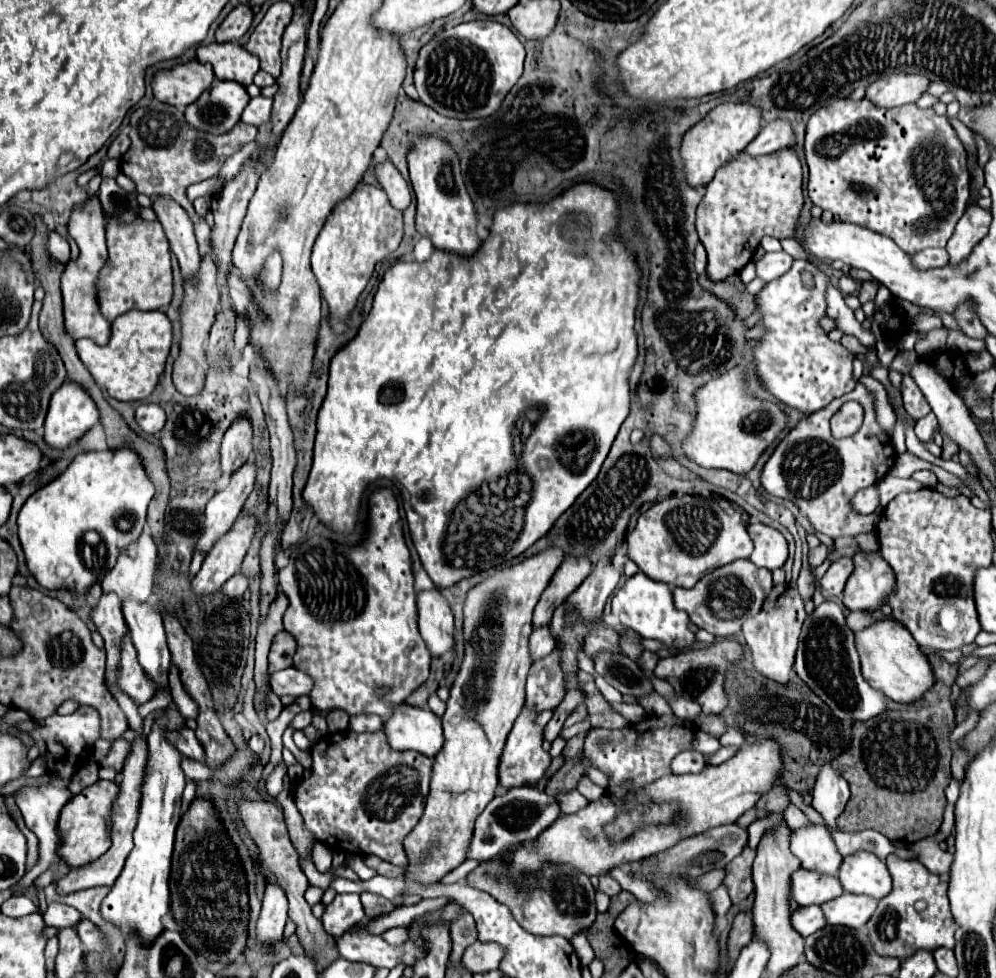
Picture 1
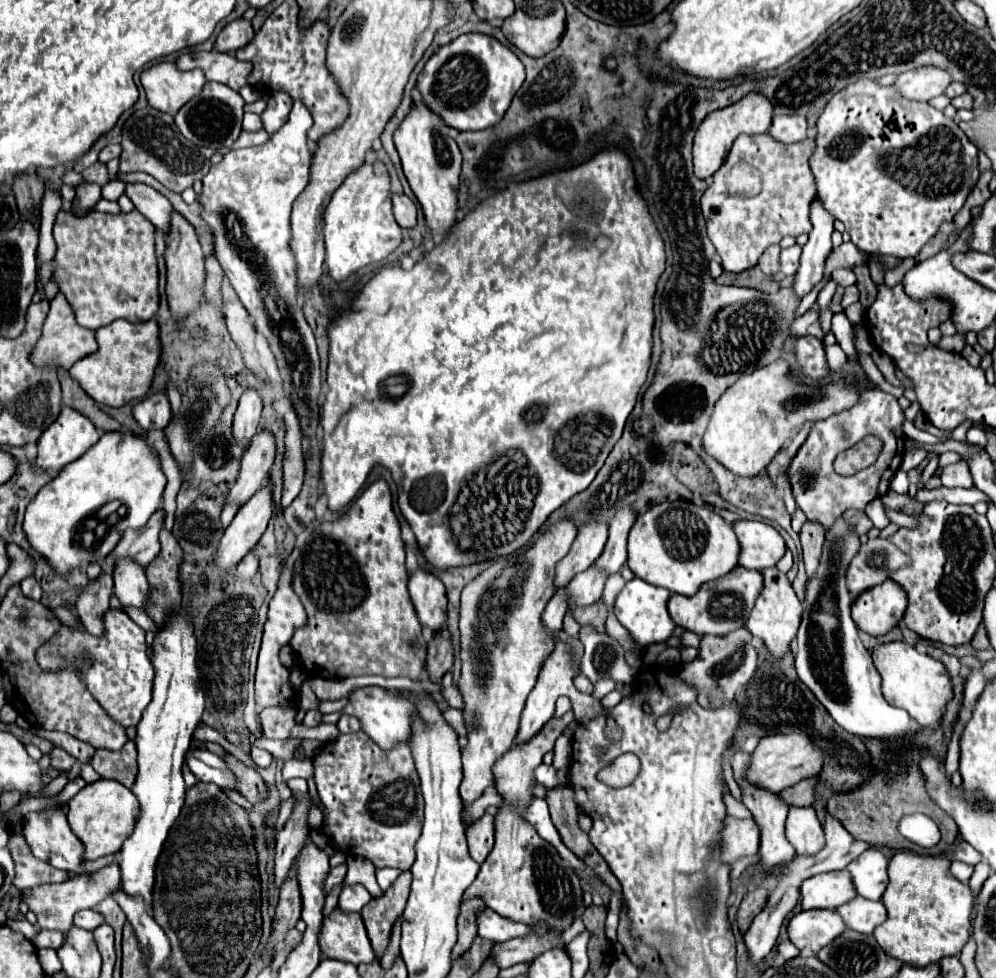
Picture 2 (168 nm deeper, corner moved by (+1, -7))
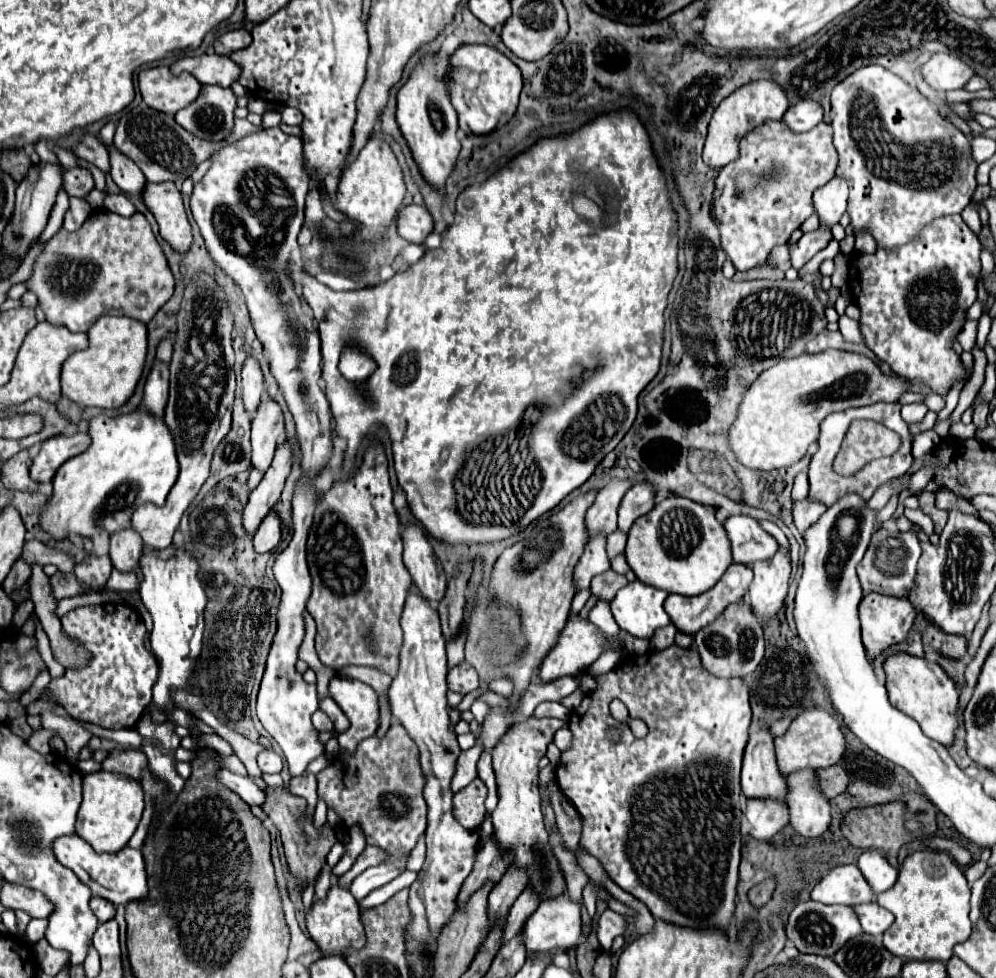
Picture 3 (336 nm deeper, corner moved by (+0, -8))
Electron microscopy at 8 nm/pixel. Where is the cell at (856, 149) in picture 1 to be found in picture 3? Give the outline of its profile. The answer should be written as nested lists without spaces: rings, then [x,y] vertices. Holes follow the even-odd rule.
[[[868,65],[864,69],[858,69],[856,73],[848,75],[840,85],[836,85],[836,89],[832,91],[832,129],[834,129],[834,147],[838,151],[838,167],[836,167],[836,177],[844,179],[850,187],[850,199],[848,199],[848,217],[850,217],[850,225],[854,229],[854,233],[870,233],[878,247],[884,249],[894,249],[894,247],[902,247],[906,243],[910,243],[914,237],[918,237],[918,233],[930,225],[934,219],[938,217],[946,217],[946,215],[956,215],[962,213],[966,209],[966,205],[972,199],[972,193],[976,189],[976,169],[978,163],[972,157],[972,147],[970,147],[970,139],[956,129],[948,119],[944,119],[938,109],[912,85],[908,85],[906,81],[902,81],[898,75],[890,73],[888,69],[880,67],[880,65]]]

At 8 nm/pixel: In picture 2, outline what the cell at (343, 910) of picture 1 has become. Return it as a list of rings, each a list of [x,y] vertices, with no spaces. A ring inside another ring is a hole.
[[[361,884],[345,886],[339,896],[339,908],[343,912],[359,912],[367,902],[371,900],[371,894]]]

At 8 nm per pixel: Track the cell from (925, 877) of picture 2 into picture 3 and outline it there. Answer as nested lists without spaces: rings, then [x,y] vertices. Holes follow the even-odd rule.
[[[946,851],[910,853],[894,887],[880,893],[876,901],[894,915],[894,923],[884,933],[884,947],[904,961],[948,961],[954,955],[954,945],[970,937],[970,887]]]

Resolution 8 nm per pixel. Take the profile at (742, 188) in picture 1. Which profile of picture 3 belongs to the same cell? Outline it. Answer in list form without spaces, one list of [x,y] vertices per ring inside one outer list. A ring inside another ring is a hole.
[[[766,121],[742,137],[740,157],[720,169],[712,201],[720,245],[736,271],[748,271],[766,263],[770,249],[788,241],[790,233],[814,213],[812,193],[834,177],[834,169],[836,149],[828,123],[820,123],[808,133],[792,133],[782,121]],[[740,171],[752,171],[760,177],[758,189],[748,197],[742,197],[734,187],[734,177]]]

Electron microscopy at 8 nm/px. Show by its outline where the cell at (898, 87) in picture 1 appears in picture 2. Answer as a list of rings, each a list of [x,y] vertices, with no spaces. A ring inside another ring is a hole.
[[[923,66],[911,72],[903,72],[893,86],[897,86],[903,98],[927,102],[943,94],[949,84],[951,84],[949,72],[945,72],[943,68],[935,68],[935,66]]]

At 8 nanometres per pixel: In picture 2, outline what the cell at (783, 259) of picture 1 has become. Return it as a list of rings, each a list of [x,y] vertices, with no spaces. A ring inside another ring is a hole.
[[[795,244],[787,250],[781,250],[781,272],[785,276],[793,276],[799,268],[799,256],[801,256],[801,246]]]

